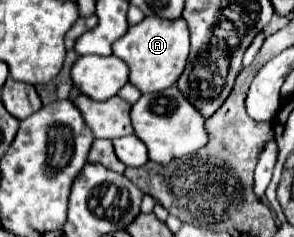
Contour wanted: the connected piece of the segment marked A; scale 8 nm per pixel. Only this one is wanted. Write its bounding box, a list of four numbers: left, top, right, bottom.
[113,16,189,92]

